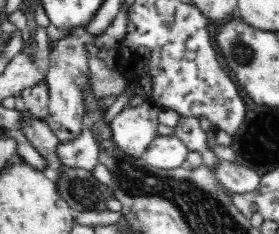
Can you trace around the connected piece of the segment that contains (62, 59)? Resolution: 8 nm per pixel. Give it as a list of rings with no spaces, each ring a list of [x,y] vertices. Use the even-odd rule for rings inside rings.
[[[84,26],[76,30],[68,30],[59,40],[49,42],[49,53],[46,59],[49,59],[50,66],[48,66],[48,76],[45,80],[50,98],[45,121],[62,143],[74,140],[74,137],[77,137],[82,130],[83,116],[86,111],[86,105],[84,105],[86,84],[90,76],[88,61],[90,55],[86,44],[91,42],[91,39],[90,33]]]

